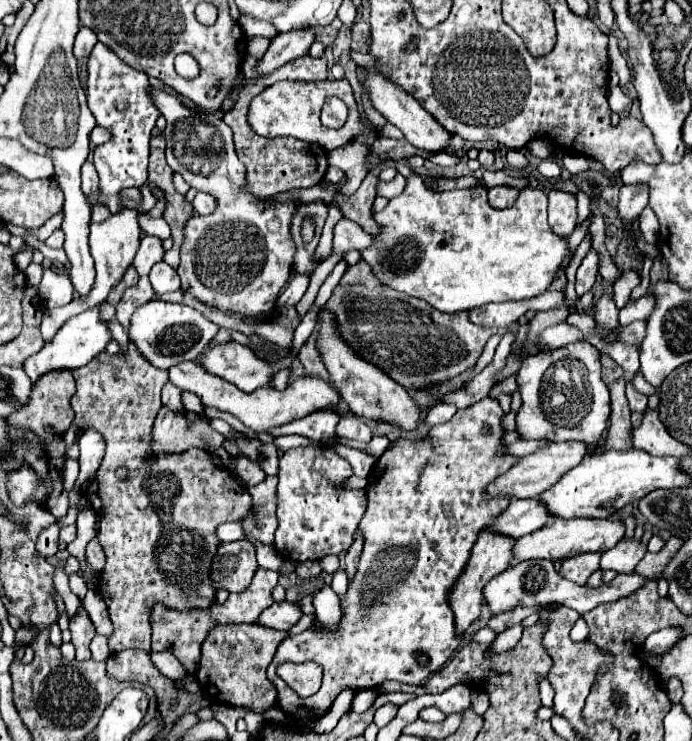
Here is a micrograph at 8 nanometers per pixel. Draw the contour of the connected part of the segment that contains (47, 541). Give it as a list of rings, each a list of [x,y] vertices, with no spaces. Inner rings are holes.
[[[53,524],[45,528],[45,532],[41,532],[37,540],[37,552],[41,556],[55,556],[57,550],[59,550],[59,526]]]

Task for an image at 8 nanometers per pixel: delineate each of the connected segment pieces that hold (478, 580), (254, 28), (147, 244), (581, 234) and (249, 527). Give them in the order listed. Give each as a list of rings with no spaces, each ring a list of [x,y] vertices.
[[[481,532],[477,542],[471,548],[471,556],[467,560],[467,566],[463,568],[461,576],[457,578],[457,582],[453,584],[453,588],[449,590],[449,606],[455,614],[455,632],[457,634],[465,634],[469,630],[469,626],[479,618],[481,614],[481,606],[483,606],[483,586],[495,578],[497,574],[501,574],[509,564],[509,560],[513,560],[513,548],[515,540],[509,540],[509,536],[493,536],[491,532]]]
[[[239,14],[239,24],[247,36],[263,36],[263,38],[271,40],[279,34],[275,26],[271,26],[269,22],[259,22],[259,20],[251,18],[249,14]]]
[[[145,236],[141,240],[141,246],[139,246],[139,252],[133,260],[133,268],[137,270],[139,276],[147,276],[151,266],[155,262],[159,262],[163,258],[163,246],[161,246],[161,240],[155,238],[155,236]]]
[[[589,214],[586,220],[573,231],[573,233],[568,237],[568,247],[572,253],[574,253],[582,242],[584,237],[587,235],[587,228],[591,221],[591,215]]]
[[[267,476],[261,484],[247,488],[253,498],[251,512],[241,520],[243,530],[263,544],[273,544],[277,530],[277,476]]]

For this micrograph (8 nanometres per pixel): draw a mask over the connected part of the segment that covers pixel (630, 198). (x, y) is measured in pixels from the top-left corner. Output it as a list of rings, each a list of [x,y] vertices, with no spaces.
[[[623,184],[619,192],[619,216],[621,220],[635,220],[649,202],[649,184]]]

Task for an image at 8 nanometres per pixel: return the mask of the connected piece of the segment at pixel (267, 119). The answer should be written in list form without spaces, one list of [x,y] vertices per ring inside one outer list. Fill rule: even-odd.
[[[323,80],[317,84],[277,82],[253,98],[253,102],[249,104],[247,122],[249,122],[251,130],[263,138],[293,136],[307,144],[317,144],[323,150],[335,150],[339,146],[345,146],[347,142],[367,138],[373,132],[373,128],[361,120],[351,84],[347,80]],[[327,96],[337,96],[349,106],[349,118],[341,130],[331,130],[331,128],[323,126],[319,120],[319,108],[323,106]]]

